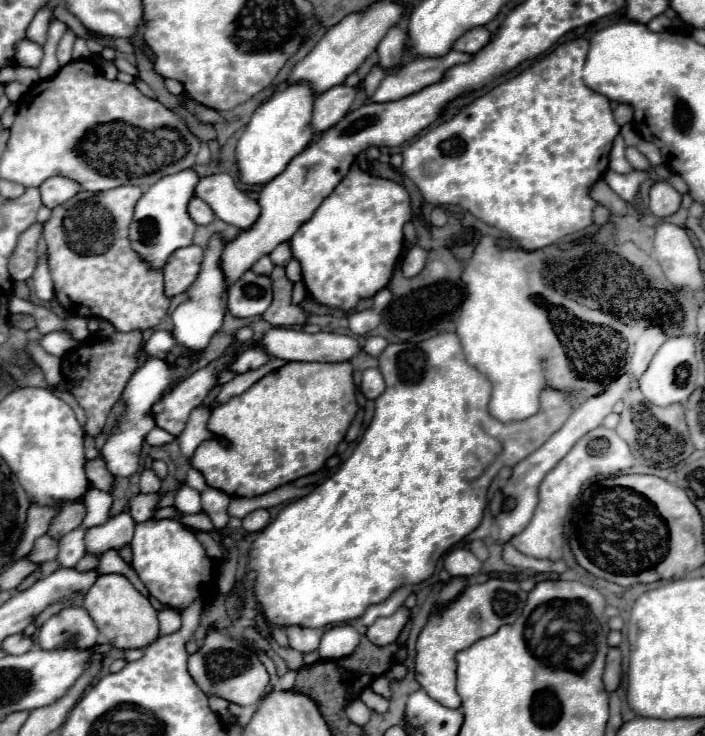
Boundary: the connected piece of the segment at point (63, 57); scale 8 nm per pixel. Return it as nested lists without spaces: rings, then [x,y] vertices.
[[[68,30],[68,32],[62,36],[60,44],[58,44],[56,56],[58,56],[58,62],[60,62],[62,66],[72,60],[72,46],[74,46],[74,40],[76,40],[76,34],[74,34],[72,30]]]

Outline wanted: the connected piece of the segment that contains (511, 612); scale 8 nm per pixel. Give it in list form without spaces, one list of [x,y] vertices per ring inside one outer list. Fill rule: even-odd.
[[[492,578],[484,584],[466,586],[454,600],[450,600],[440,608],[434,608],[416,640],[414,672],[422,690],[440,704],[448,708],[458,708],[460,696],[456,692],[454,656],[460,650],[472,646],[476,640],[490,636],[492,632],[496,632],[496,628],[512,624],[512,620],[516,620],[516,616],[520,614],[520,608],[524,608],[524,596],[526,592],[518,588],[518,582]]]

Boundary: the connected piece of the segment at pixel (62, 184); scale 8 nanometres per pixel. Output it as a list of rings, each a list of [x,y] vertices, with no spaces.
[[[54,176],[48,178],[42,186],[40,186],[40,194],[42,194],[42,204],[46,208],[56,208],[60,204],[64,204],[66,200],[70,200],[74,194],[78,194],[80,188],[76,188],[76,184],[72,184],[72,180],[64,180],[62,176]]]

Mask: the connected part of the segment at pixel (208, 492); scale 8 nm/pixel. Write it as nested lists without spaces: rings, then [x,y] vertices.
[[[206,488],[202,492],[202,510],[210,516],[210,520],[214,522],[214,530],[220,532],[220,528],[224,528],[228,524],[228,504],[230,504],[230,496],[216,490],[216,488]]]

